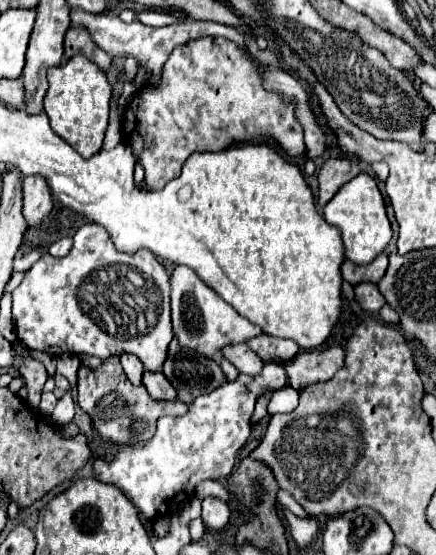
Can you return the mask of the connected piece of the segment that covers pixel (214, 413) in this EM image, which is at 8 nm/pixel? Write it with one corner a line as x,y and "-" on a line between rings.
266,363
262,373
256,377
244,375
240,373
236,381
232,383
224,383
218,389
214,389
212,393
200,395
196,397
196,401
192,401
188,407
188,413
182,417
160,417
158,419
158,429
154,433
154,437
142,445
134,445
134,447
122,447
112,461
106,461
104,457
94,457
94,475
98,481
116,485
118,489
122,489
126,493
126,497
136,505
136,509
140,511
140,515
148,521
164,515
164,513
174,513
184,499
192,497
196,487
206,481
206,479
224,479
232,473
236,459
238,459
238,451
246,445
248,437
250,437
250,417
254,411
254,403
256,399
266,391
266,389
282,389
286,385
288,377
282,365
278,363

